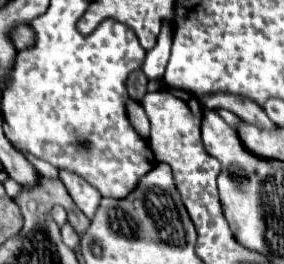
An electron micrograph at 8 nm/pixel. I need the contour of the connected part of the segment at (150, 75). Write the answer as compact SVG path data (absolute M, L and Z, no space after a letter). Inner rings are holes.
M165 22L157 46L147 52L147 56L143 60L143 66L141 66L147 80L153 80L153 82L163 80L163 72L165 72L167 60L169 60L169 52L171 52L171 28Z

